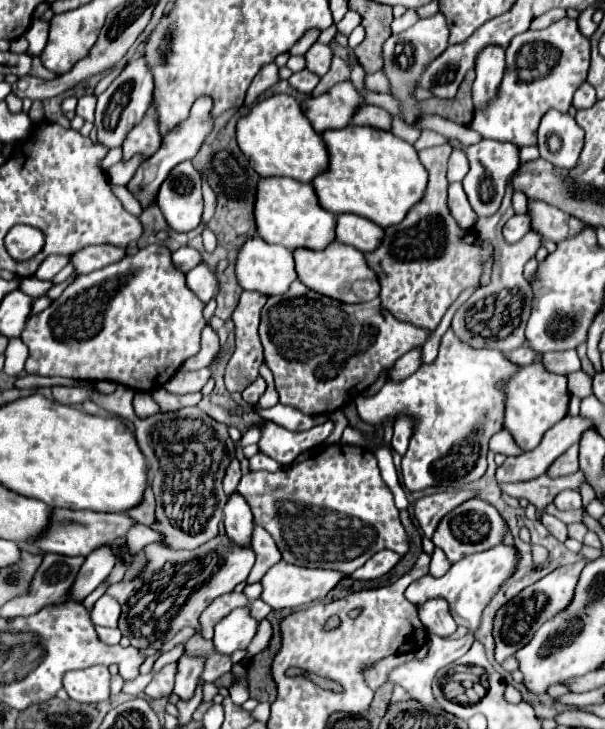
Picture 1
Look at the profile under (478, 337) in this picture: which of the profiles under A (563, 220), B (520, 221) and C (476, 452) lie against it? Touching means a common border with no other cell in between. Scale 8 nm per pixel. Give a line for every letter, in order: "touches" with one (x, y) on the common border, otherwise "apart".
A: touches (537, 235)
B: touches (504, 238)
C: touches (473, 347)

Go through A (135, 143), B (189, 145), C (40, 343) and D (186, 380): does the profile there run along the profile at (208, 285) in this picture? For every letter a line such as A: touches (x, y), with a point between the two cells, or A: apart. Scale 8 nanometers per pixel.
A: apart
B: apart
C: touches (192, 290)
D: apart

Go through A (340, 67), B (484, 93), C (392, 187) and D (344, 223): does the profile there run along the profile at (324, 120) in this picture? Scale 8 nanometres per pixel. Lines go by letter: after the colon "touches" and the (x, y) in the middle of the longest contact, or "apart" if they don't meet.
A: touches (330, 88)
B: apart
C: touches (336, 128)
D: apart

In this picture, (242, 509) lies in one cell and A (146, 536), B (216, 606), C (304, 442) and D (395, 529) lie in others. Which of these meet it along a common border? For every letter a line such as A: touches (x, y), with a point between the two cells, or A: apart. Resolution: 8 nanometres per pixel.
A: apart
B: apart
C: apart
D: touches (248, 505)

